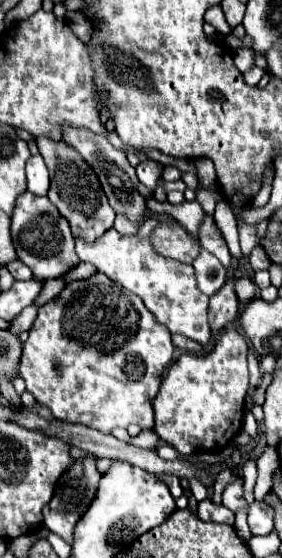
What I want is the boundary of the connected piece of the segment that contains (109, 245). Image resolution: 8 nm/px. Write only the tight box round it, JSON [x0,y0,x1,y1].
[75,228,211,344]

